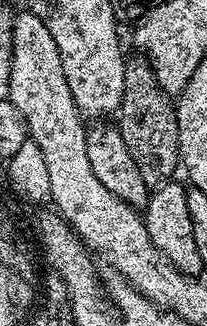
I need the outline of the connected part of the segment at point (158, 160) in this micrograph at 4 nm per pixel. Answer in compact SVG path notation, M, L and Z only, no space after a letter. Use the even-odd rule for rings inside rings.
M131 55L124 66L124 98L116 113L120 138L128 146L140 175L150 189L169 184L180 168L178 159L178 114L171 97L158 86L158 79L145 56Z

